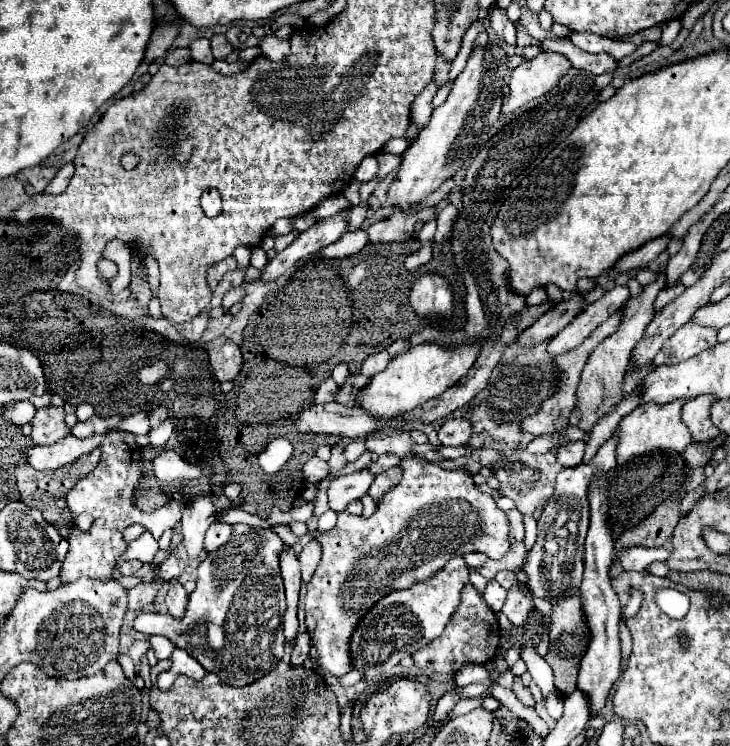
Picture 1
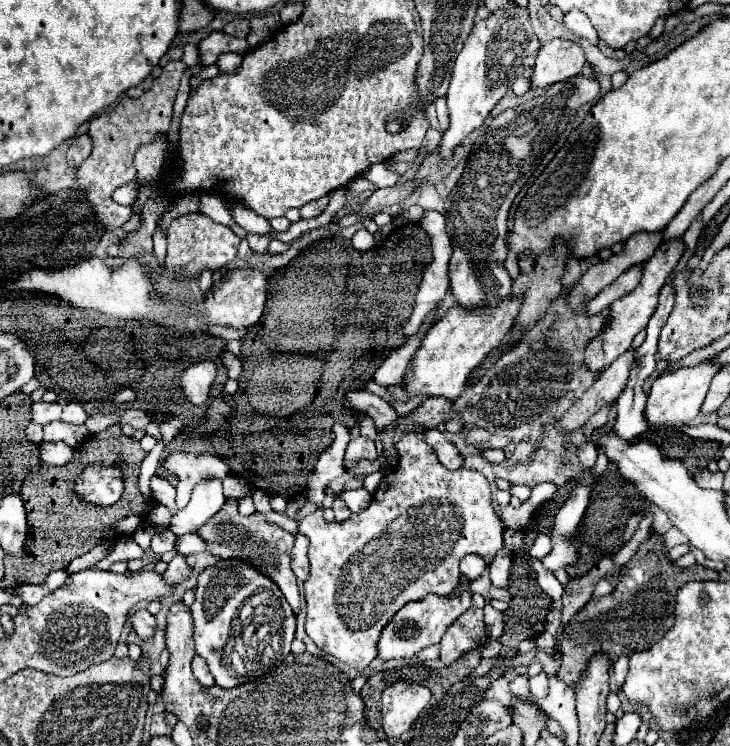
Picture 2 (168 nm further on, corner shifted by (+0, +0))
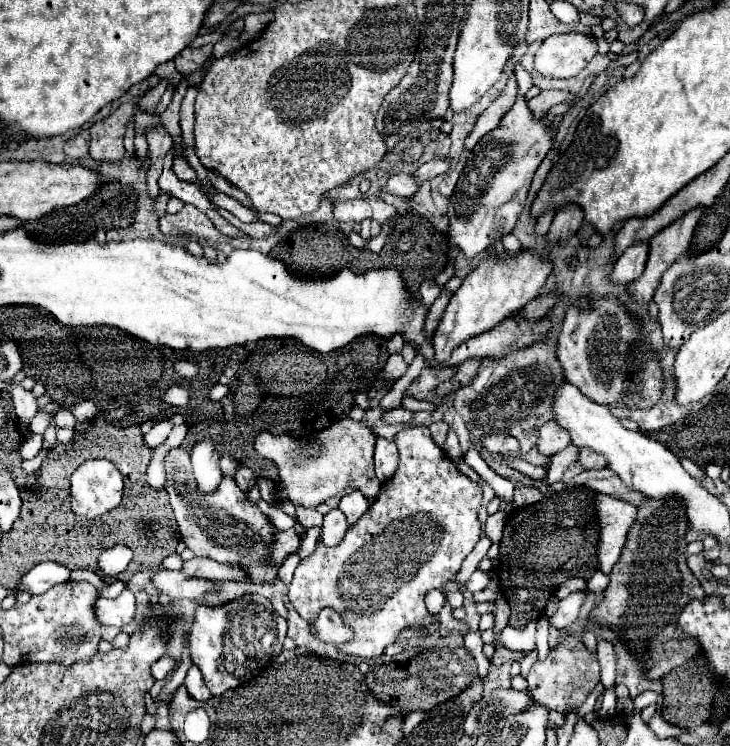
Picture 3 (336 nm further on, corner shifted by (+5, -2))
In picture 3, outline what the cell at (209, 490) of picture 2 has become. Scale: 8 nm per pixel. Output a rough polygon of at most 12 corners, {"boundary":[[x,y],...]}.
{"boundary":[[209,439],[191,449],[201,493],[211,493],[223,477],[219,453]]}

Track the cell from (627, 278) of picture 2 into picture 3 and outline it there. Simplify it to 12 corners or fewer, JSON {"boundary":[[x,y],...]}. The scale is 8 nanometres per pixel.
{"boundary":[[633,243],[617,259],[613,283],[631,283],[645,269],[649,243]]}

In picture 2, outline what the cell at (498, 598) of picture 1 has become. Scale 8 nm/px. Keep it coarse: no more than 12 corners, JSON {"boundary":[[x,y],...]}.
{"boundary":[[502,549],[490,563],[490,579],[494,587],[508,585],[512,555]]}

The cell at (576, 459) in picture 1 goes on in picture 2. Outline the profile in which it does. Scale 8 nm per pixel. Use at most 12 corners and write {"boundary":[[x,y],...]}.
{"boundary":[[582,443],[576,457],[584,467],[596,463],[596,445]]}

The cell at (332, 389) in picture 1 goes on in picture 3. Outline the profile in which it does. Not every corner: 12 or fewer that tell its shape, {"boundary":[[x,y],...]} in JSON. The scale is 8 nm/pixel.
{"boundary":[[379,437],[375,473],[385,483],[397,469],[397,447]]}

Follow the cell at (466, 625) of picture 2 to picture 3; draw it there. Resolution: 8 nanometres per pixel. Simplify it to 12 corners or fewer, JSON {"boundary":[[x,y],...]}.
{"boundary":[[443,605],[439,631],[443,637],[451,631],[465,635],[467,627],[453,619],[453,609]]}

